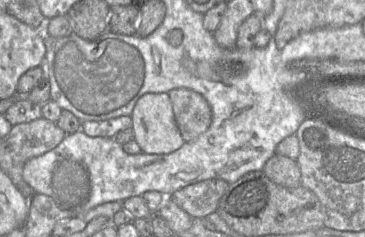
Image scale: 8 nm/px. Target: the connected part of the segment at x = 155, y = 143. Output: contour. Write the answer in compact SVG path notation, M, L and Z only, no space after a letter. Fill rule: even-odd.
M168 93L141 96L131 119L133 140L145 154L169 154L185 143L175 122Z

